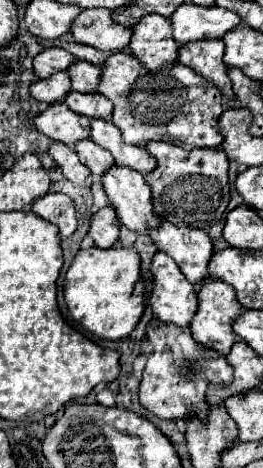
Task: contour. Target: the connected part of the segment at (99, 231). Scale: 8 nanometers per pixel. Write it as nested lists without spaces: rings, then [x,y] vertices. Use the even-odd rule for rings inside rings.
[[[109,205],[99,209],[91,219],[87,235],[93,239],[95,247],[101,247],[101,249],[111,247],[119,237],[119,221],[115,217],[115,209]]]

